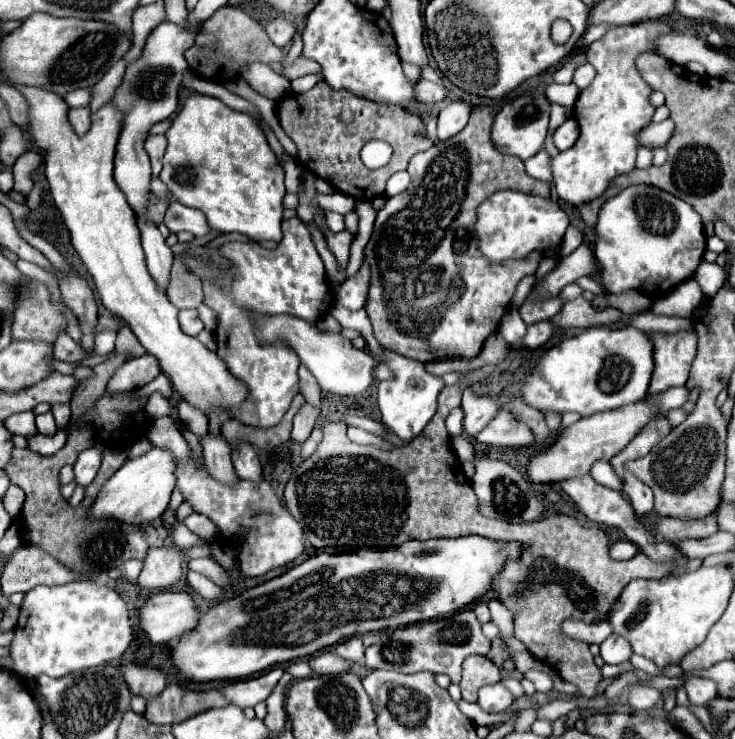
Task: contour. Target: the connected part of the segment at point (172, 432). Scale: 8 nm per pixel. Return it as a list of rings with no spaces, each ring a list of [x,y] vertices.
[[[169,416],[155,419],[149,429],[147,437],[152,445],[170,449],[179,461],[188,460],[190,447]]]

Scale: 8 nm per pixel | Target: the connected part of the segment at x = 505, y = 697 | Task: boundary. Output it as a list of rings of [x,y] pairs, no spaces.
[[[489,684],[489,686],[483,686],[479,690],[479,700],[477,704],[485,710],[485,712],[505,712],[511,704],[513,704],[513,694],[501,684]]]

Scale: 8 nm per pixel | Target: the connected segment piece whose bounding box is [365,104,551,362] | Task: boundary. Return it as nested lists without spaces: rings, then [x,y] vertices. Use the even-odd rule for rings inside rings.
[[[493,104],[473,106],[469,124],[459,134],[449,140],[437,142],[429,150],[413,156],[407,166],[413,186],[393,198],[387,198],[381,214],[377,214],[371,240],[365,246],[365,256],[371,264],[371,288],[365,310],[371,320],[375,338],[381,342],[381,346],[401,356],[419,356],[415,360],[421,362],[429,362],[441,356],[479,356],[485,338],[499,326],[501,316],[507,312],[519,280],[527,274],[535,274],[543,258],[543,254],[535,250],[521,260],[491,262],[487,256],[481,254],[477,246],[477,206],[485,202],[485,198],[489,198],[491,194],[499,190],[517,190],[541,198],[551,198],[549,186],[545,182],[527,176],[523,160],[515,156],[505,156],[493,146],[491,126],[497,112],[499,108]]]

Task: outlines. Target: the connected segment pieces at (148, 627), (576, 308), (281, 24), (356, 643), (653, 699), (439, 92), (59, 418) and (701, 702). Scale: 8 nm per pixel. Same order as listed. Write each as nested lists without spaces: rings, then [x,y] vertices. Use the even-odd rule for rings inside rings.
[[[159,592],[139,610],[141,636],[151,644],[165,644],[191,630],[201,618],[191,594]]]
[[[575,298],[567,302],[557,316],[551,318],[553,328],[589,328],[591,326],[615,326],[623,320],[619,310],[597,312],[585,298]]]
[[[277,16],[277,18],[271,20],[265,28],[267,28],[269,38],[271,38],[277,46],[285,46],[285,44],[293,38],[293,34],[295,34],[295,24],[293,24],[293,20],[289,20],[289,18],[285,18],[285,16]]]
[[[353,636],[353,638],[347,638],[345,642],[339,642],[335,652],[345,658],[345,660],[351,660],[353,664],[357,664],[361,658],[363,658],[363,652],[365,652],[365,646],[363,646],[363,640],[359,636]]]
[[[637,686],[637,688],[633,688],[633,692],[629,696],[629,706],[637,708],[637,710],[653,708],[657,702],[659,702],[659,690],[655,690],[651,686]]]
[[[419,80],[417,82],[417,100],[423,104],[437,104],[447,98],[447,90],[441,84],[429,82],[429,80]]]
[[[65,402],[65,404],[51,404],[51,412],[53,412],[53,416],[55,416],[57,426],[67,426],[69,414],[71,414],[71,408],[69,408],[67,402]]]
[[[689,678],[685,682],[685,688],[687,688],[687,696],[689,696],[689,702],[693,706],[709,706],[709,702],[717,696],[717,684],[715,682],[705,682],[705,678]]]

